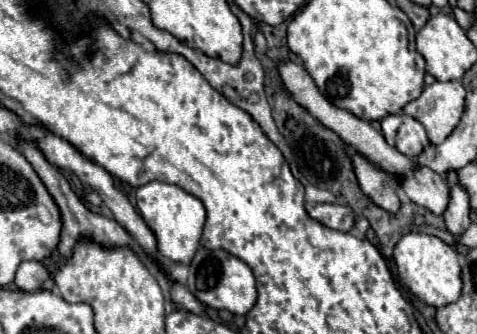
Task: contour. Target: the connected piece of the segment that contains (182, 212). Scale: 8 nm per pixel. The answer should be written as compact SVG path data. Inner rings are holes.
M150 181L136 191L136 207L142 219L148 223L148 227L156 235L158 255L162 257L162 261L190 265L190 261L194 259L198 251L200 235L202 235L202 227L206 219L202 201L178 185L164 183L164 181Z

